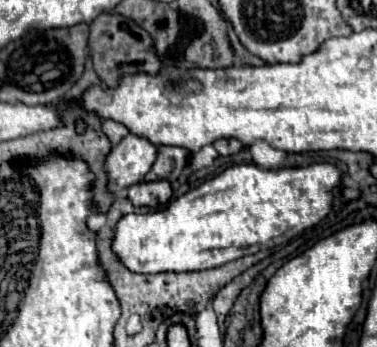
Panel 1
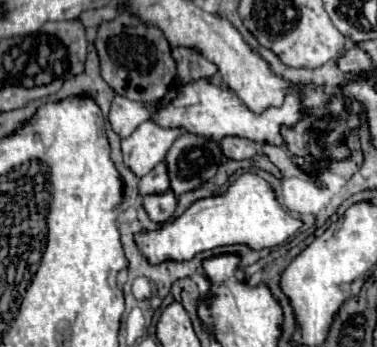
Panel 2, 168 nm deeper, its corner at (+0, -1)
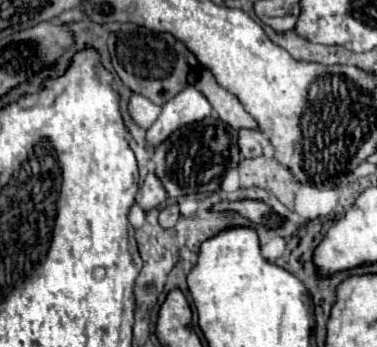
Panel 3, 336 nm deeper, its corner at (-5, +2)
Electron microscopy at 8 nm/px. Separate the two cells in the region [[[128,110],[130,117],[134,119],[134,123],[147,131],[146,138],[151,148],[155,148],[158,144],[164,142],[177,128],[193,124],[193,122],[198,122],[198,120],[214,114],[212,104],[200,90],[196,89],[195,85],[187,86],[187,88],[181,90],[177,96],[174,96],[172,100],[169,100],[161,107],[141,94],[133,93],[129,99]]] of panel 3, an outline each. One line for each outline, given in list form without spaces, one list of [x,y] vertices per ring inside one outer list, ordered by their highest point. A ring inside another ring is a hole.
[[[195,85],[187,86],[172,100],[161,106],[162,111],[154,124],[148,128],[146,138],[149,147],[155,148],[164,142],[174,130],[198,122],[213,115],[212,104]]]
[[[133,93],[129,99],[128,110],[130,117],[134,119],[134,123],[148,131],[148,128],[160,116],[162,108],[141,94]]]

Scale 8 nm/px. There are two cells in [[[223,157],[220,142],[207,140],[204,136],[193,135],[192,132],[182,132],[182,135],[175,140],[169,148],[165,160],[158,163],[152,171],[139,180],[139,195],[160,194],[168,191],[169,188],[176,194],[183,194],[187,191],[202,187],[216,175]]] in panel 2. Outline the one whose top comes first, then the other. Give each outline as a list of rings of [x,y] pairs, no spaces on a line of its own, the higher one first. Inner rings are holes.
[[[183,131],[165,156],[170,188],[179,195],[202,187],[216,175],[221,157],[220,142]]]
[[[163,160],[158,163],[152,171],[147,173],[139,180],[139,195],[160,194],[165,193],[170,188],[170,180],[168,175],[168,168],[166,161]]]

